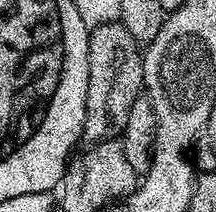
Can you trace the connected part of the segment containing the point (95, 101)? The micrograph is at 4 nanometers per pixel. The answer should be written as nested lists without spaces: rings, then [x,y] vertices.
[[[122,21],[102,23],[89,31],[89,93],[85,97],[83,139],[88,144],[119,139],[133,101],[144,94],[143,51]]]

